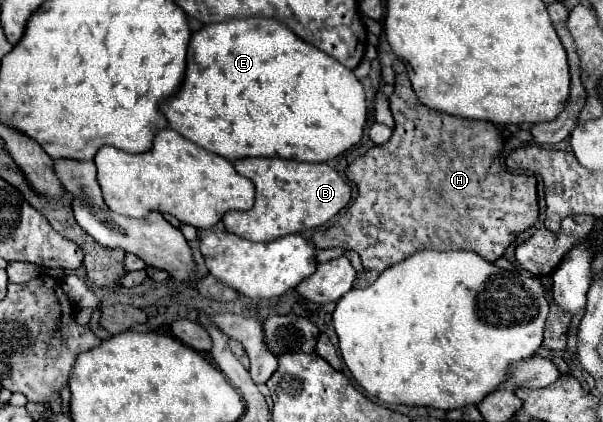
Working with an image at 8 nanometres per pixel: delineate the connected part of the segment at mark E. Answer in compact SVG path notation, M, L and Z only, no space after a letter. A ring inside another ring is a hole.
M265 17L229 19L195 31L181 89L159 107L175 131L229 161L243 157L329 161L359 143L367 121L365 91L353 71L297 39L283 23Z

